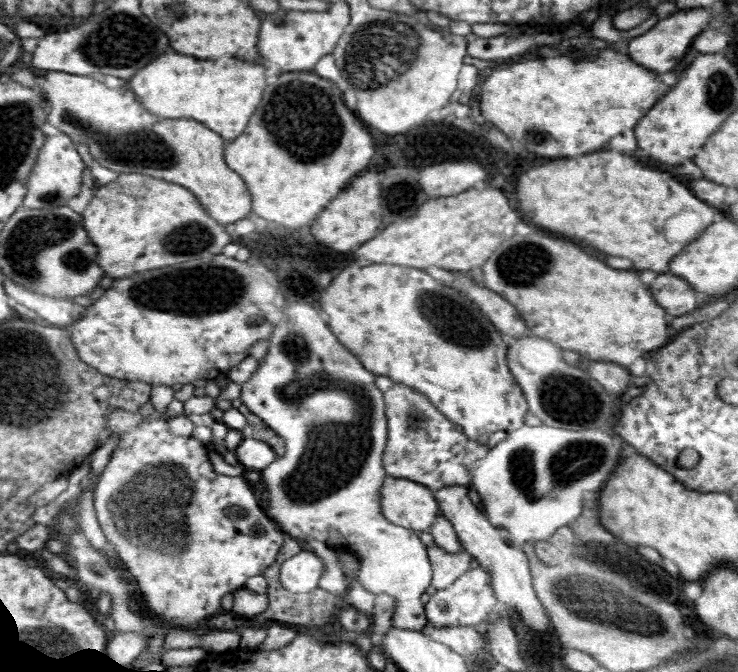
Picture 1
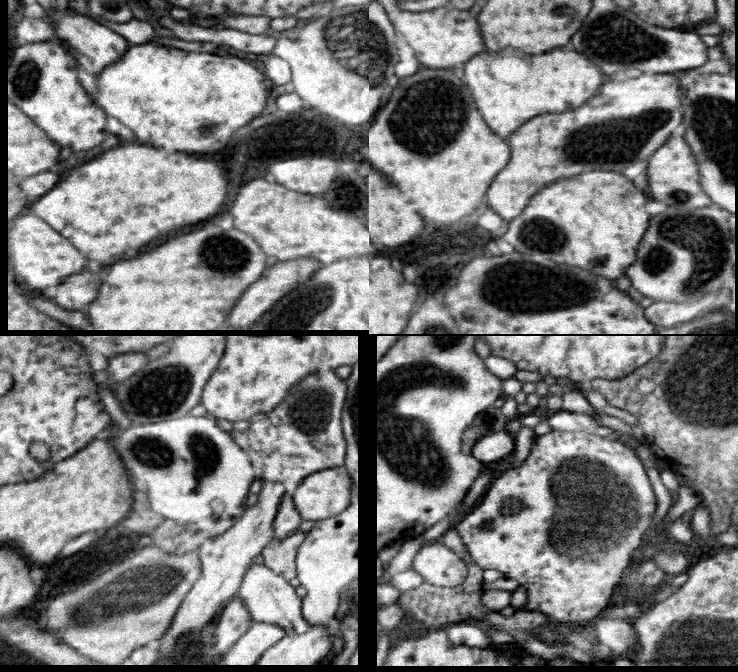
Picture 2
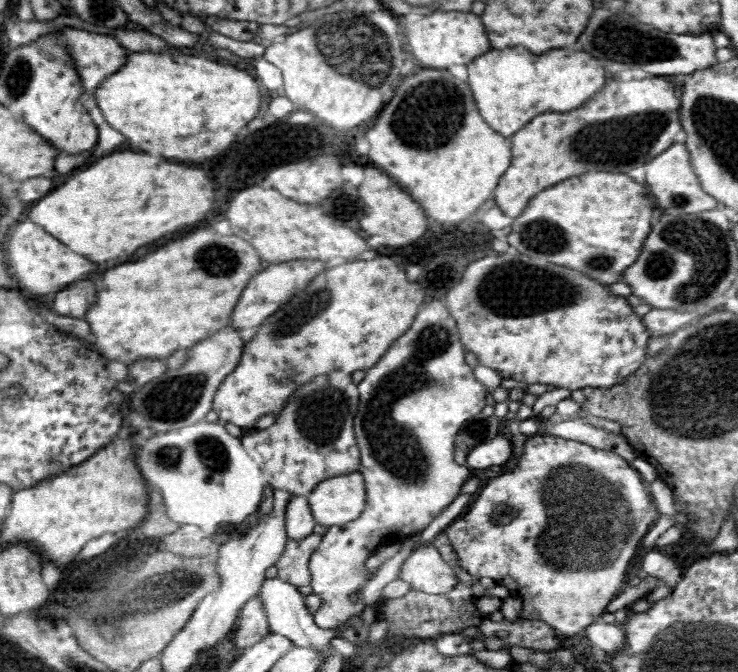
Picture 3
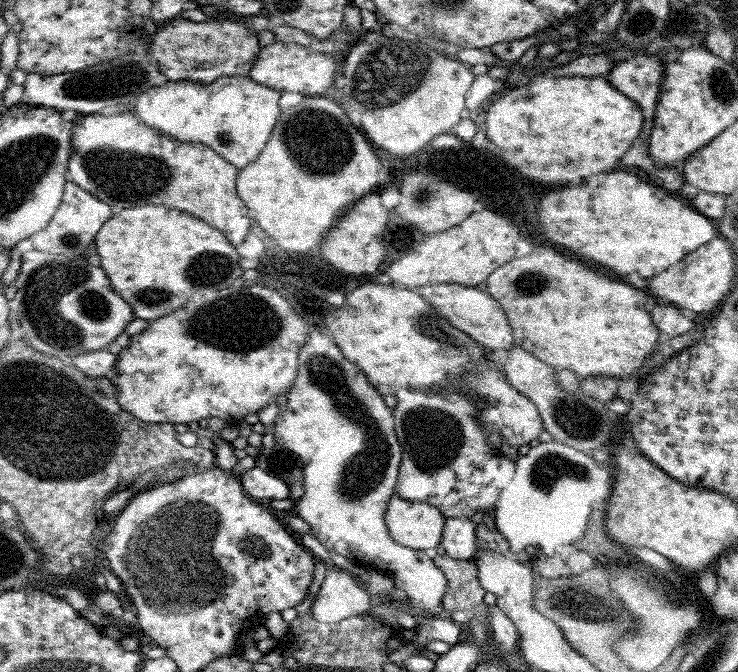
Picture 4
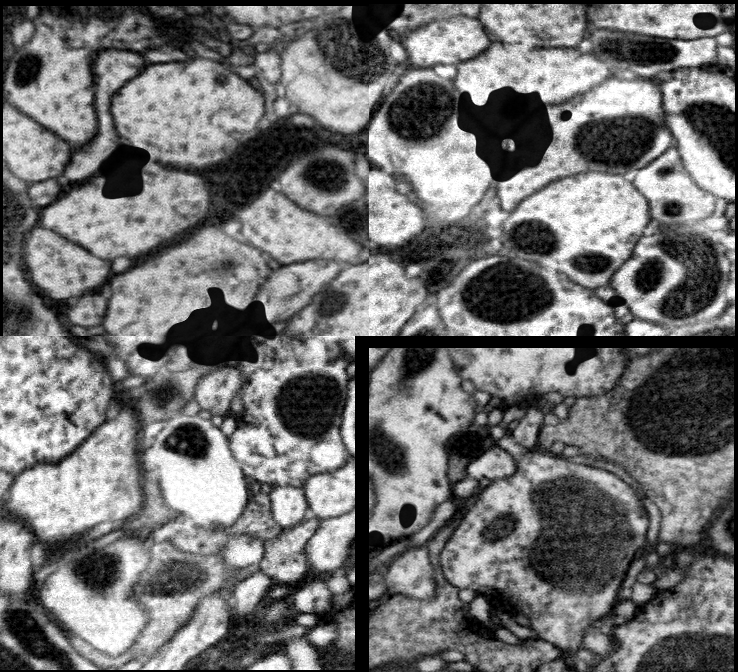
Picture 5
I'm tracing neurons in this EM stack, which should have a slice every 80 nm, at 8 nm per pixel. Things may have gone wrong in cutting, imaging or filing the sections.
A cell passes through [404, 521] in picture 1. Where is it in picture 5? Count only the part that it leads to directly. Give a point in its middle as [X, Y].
[330, 494]

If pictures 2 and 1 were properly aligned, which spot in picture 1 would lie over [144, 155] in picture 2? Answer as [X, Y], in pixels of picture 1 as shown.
[601, 161]

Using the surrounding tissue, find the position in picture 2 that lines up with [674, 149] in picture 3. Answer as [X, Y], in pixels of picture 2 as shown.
[671, 147]

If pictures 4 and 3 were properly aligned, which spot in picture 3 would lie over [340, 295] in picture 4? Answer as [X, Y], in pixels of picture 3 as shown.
[410, 266]

